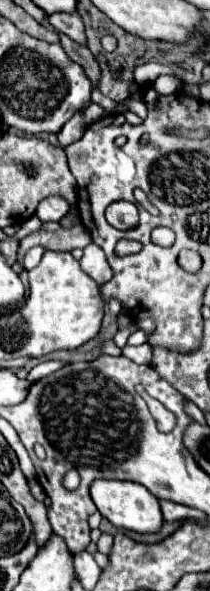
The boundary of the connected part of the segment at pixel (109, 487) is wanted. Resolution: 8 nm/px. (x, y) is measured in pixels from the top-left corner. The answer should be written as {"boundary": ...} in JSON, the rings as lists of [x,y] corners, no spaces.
{"boundary":[[[101,479],[91,485],[91,499],[95,501],[99,513],[109,519],[115,527],[135,533],[157,533],[163,527],[163,513],[159,499],[149,493],[145,487],[133,481],[117,481],[117,479]]]}

